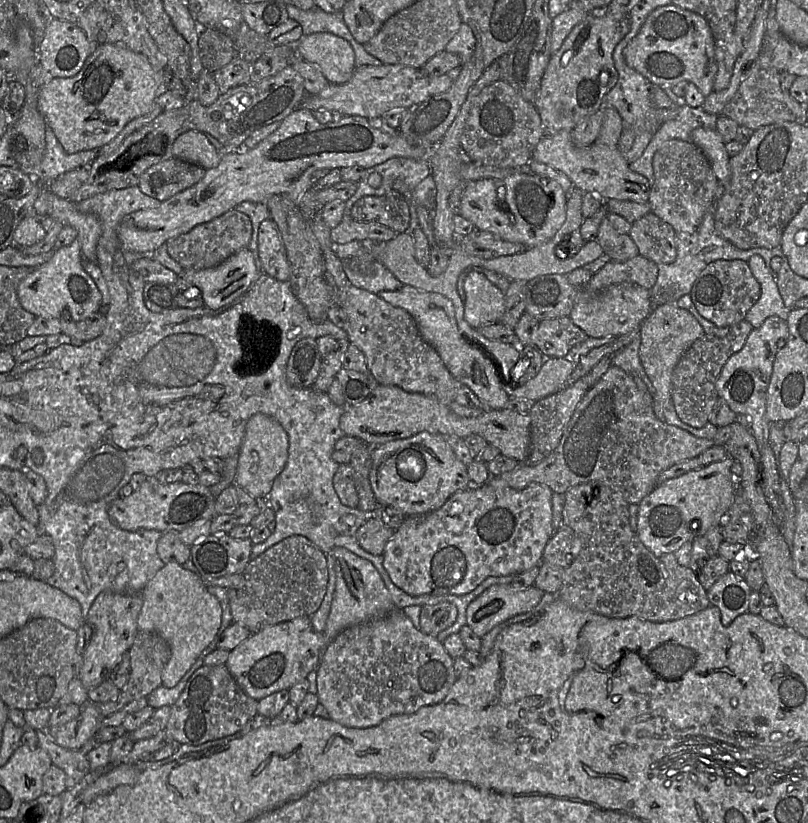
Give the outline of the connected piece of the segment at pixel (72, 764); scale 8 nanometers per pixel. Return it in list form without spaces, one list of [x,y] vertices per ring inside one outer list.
[[[48,728],[35,731],[39,746],[48,752],[52,764],[65,772],[67,789],[73,788],[90,772],[89,760],[85,753],[80,750],[69,750],[58,745],[49,734]]]

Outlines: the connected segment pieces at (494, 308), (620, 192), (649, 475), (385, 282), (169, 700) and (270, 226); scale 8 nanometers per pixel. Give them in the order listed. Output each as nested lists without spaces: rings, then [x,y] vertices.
[[[480,272],[468,273],[463,283],[464,319],[473,328],[498,323],[505,312],[504,293]]]
[[[561,129],[553,134],[544,134],[536,144],[531,159],[547,164],[562,171],[572,185],[582,192],[593,193],[599,198],[628,200],[646,203],[649,199],[650,184],[641,174],[633,172],[628,162],[621,155],[617,146],[591,144],[587,147],[576,147],[570,137],[571,130]]]
[[[611,365],[579,402],[559,444],[550,455],[537,464],[520,463],[511,471],[490,477],[486,483],[516,490],[521,490],[531,483],[543,483],[553,493],[564,494],[572,486],[598,482],[620,493],[629,504],[639,504],[657,486],[661,472],[674,464],[699,457],[704,450],[714,445],[713,439],[695,437],[686,430],[658,419],[653,410],[653,398],[649,391],[640,391],[630,374]]]
[[[349,260],[343,261],[345,274],[351,285],[373,294],[381,291],[396,291],[403,284],[380,262],[375,261],[372,273],[362,273],[351,268]]]
[[[217,634],[213,641],[201,652],[198,656],[194,664],[191,668],[185,673],[185,675],[181,678],[179,683],[172,688],[167,688],[164,686],[159,686],[154,691],[152,691],[147,697],[147,703],[154,709],[158,709],[162,706],[172,706],[181,695],[184,690],[188,680],[191,676],[196,672],[196,670],[200,667],[200,664],[203,658],[211,651],[218,647],[218,643],[221,640],[222,634]]]
[[[269,217],[260,223],[258,254],[263,271],[279,281],[288,281],[290,265],[276,223]]]

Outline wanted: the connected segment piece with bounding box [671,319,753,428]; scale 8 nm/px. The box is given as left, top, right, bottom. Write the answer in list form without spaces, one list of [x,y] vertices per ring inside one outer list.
[[[743,319],[725,327],[715,327],[695,340],[683,353],[675,366],[671,379],[671,397],[679,419],[694,427],[702,428],[708,421],[718,394],[716,380],[727,360],[744,345],[753,326]]]

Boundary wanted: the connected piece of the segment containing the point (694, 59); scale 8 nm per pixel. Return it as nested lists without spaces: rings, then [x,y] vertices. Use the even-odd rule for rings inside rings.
[[[673,4],[653,10],[638,34],[623,50],[627,65],[652,84],[673,87],[685,81],[693,83],[706,97],[713,91],[718,64],[715,41],[707,20],[701,15]]]

